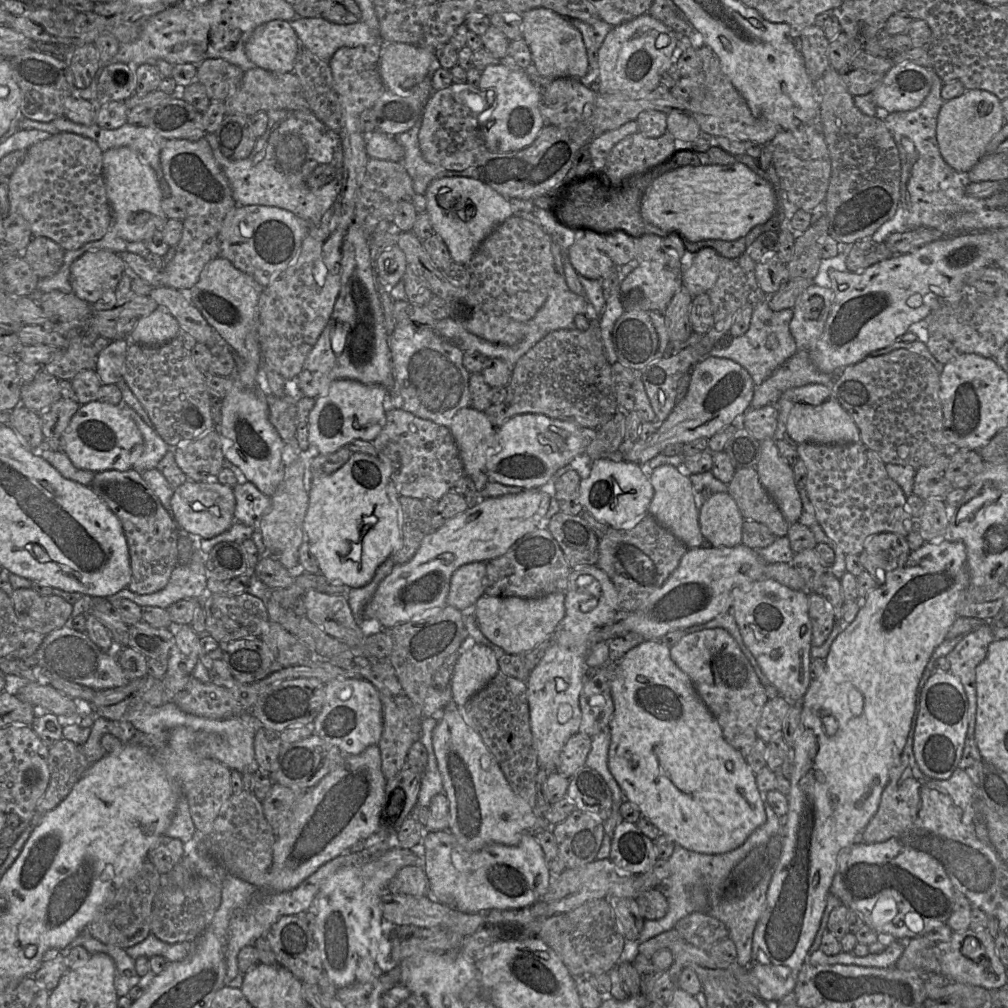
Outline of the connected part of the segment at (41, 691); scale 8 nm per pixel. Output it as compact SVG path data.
M29 682L19 690L16 696L32 706L42 706L57 716L78 715L74 700L51 685Z

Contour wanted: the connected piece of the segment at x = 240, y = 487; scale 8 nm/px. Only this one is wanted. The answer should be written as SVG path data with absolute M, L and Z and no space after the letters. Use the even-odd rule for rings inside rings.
M252 482L237 483L233 487L235 496L234 518L241 524L257 527L261 517L271 505L271 496L262 493Z

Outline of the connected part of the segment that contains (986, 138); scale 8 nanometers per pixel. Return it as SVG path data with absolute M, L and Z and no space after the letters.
M971 89L959 97L944 101L936 127L936 138L942 157L956 171L969 172L987 154L988 144L1004 123L1001 100L991 92Z

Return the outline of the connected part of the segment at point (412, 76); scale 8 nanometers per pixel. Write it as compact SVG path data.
M401 42L383 43L380 75L390 92L401 95L428 75L436 48L423 48Z

